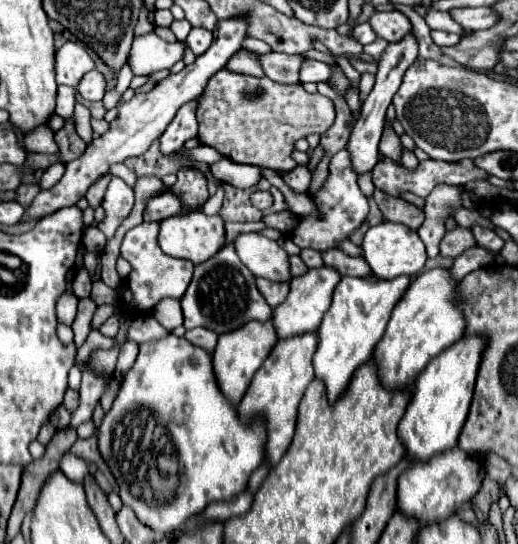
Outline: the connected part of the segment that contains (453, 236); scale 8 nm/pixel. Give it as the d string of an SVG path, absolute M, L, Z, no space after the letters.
M456 226L452 230L448 230L440 242L440 254L442 256L450 256L450 258L456 258L460 256L464 250L476 246L476 240L470 232L470 228L464 228L464 226Z

